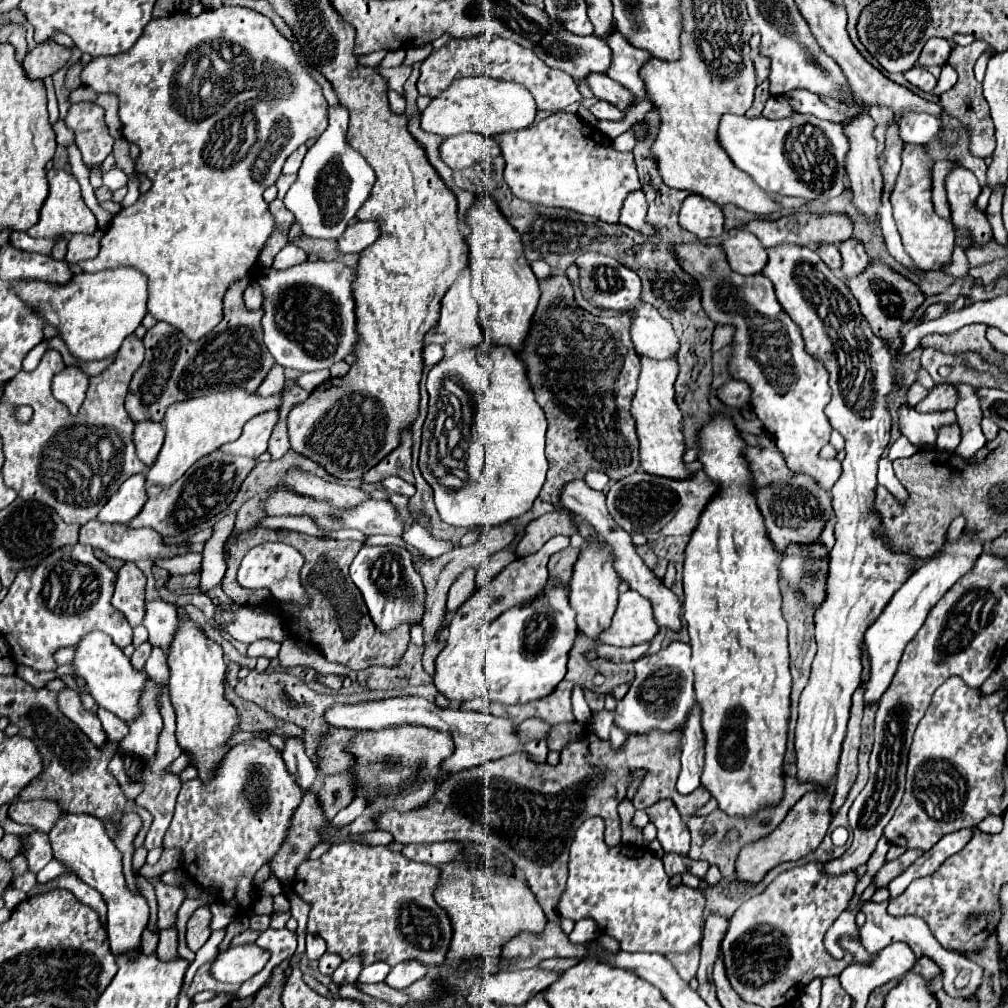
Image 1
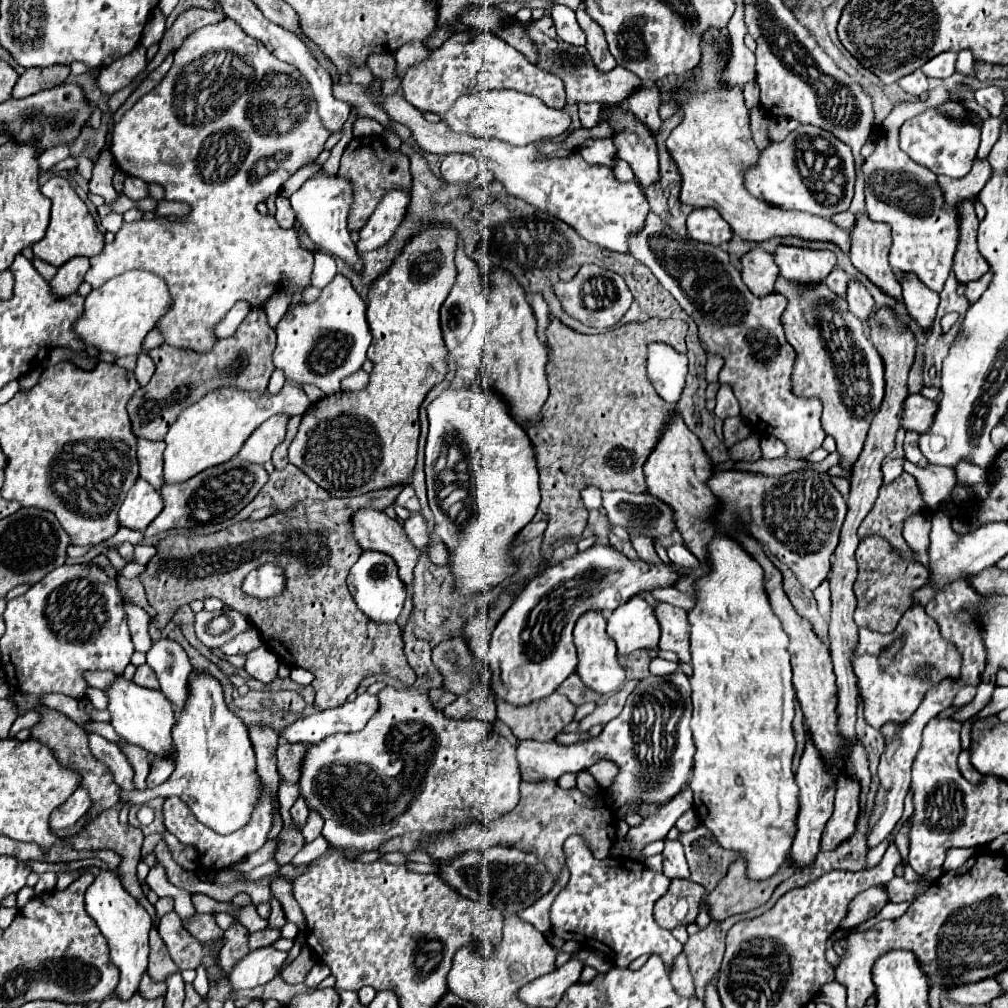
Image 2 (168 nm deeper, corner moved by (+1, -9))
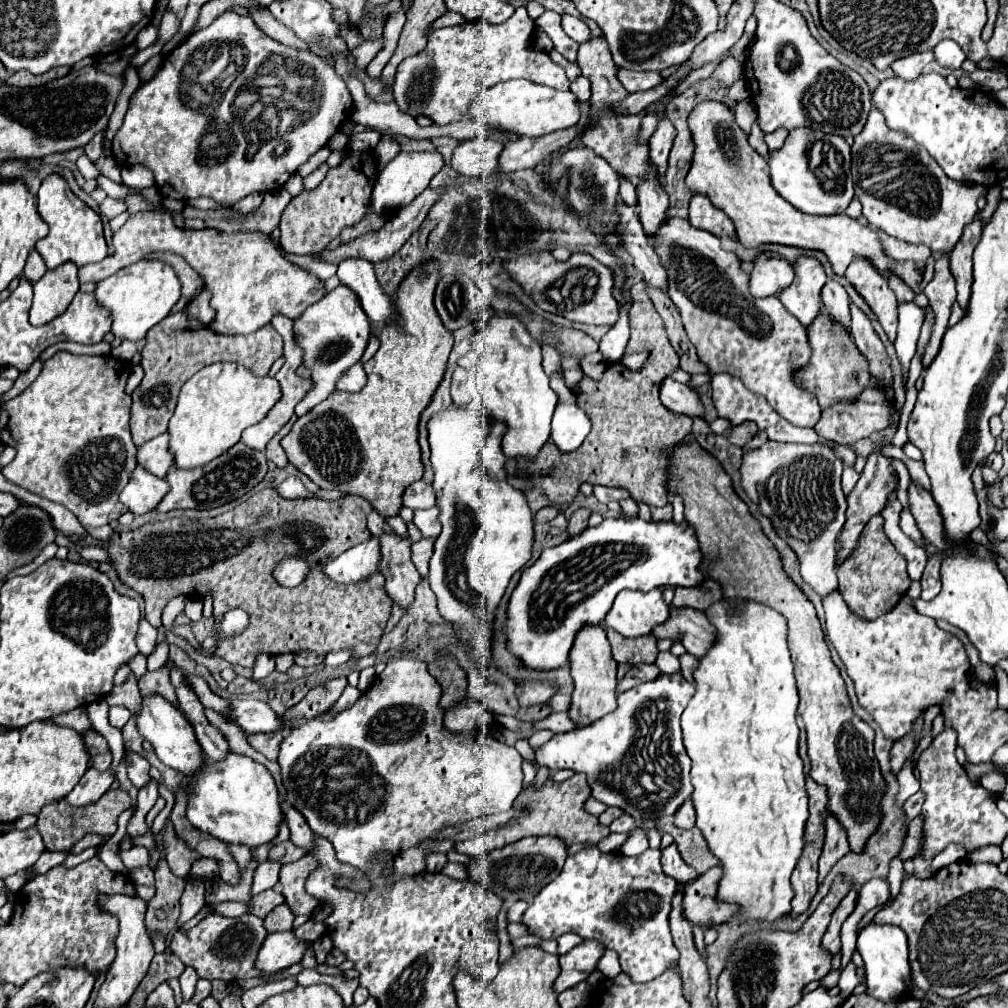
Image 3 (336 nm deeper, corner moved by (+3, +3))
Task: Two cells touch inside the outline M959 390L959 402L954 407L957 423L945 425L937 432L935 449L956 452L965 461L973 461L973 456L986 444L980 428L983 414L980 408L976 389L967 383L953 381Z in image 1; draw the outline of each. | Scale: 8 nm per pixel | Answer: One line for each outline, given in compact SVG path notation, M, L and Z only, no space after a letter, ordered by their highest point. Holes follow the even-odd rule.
M953 381L953 385L959 390L959 402L953 410L961 430L961 442L954 452L965 461L973 461L973 456L987 442L980 428L983 414L976 396L977 388L959 381Z
M958 423L945 425L945 428L937 432L935 449L940 451L954 452L961 442L961 430Z

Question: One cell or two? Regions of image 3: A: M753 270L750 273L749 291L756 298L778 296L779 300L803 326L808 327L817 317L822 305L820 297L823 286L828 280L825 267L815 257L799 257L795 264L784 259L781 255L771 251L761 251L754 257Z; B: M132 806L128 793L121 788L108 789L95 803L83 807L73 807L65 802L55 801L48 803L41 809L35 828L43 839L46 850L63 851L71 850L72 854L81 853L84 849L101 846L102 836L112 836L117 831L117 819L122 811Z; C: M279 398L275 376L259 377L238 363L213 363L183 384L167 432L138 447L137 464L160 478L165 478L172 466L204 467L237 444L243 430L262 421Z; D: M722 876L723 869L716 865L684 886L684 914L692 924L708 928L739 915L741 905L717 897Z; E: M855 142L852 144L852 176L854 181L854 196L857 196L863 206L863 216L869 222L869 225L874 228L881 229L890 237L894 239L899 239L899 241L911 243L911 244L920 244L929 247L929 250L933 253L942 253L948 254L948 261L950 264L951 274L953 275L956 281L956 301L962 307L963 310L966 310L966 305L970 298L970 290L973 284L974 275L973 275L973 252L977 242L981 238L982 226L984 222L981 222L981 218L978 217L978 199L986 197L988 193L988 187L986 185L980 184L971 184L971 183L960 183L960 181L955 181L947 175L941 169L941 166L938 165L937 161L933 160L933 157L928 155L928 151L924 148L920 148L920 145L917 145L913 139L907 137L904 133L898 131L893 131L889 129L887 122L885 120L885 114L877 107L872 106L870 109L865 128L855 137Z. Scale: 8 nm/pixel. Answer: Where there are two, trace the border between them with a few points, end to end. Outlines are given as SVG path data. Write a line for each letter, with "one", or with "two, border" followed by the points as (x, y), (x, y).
A: two, border (792, 266), (793, 278), (778, 295)
B: two, border (101, 836), (95, 833), (88, 833), (69, 849)
C: two, border (167, 432), (167, 448), (172, 455), (174, 465)
D: one
E: two, border (977, 216), (963, 228), (959, 239), (948, 254)

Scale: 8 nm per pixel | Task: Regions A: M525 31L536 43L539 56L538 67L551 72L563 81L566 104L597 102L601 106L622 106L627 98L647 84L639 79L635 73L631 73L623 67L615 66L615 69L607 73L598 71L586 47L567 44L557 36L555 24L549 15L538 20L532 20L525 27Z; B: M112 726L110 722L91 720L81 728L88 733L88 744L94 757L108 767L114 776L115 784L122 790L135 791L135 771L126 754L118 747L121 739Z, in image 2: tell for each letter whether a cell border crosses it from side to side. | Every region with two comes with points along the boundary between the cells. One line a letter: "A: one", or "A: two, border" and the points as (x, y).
A: one
B: two, border (88, 734), (96, 732), (117, 744)

